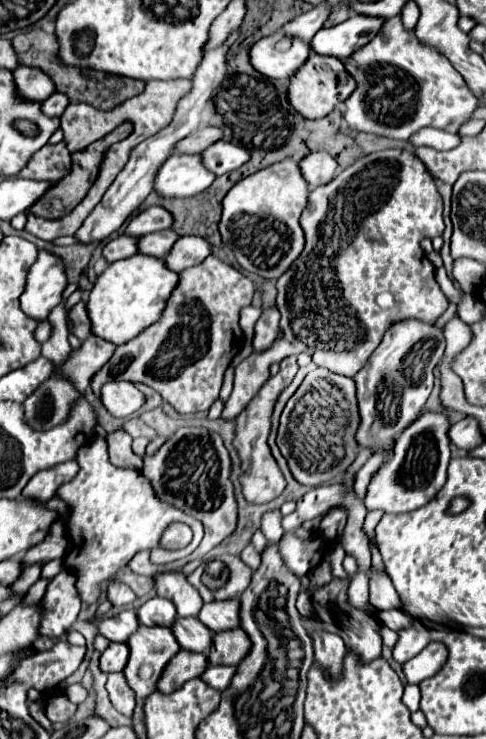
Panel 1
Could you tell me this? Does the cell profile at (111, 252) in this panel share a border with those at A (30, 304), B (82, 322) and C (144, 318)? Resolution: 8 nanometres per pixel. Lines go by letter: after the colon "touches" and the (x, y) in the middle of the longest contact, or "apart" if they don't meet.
A: apart
B: apart
C: touches (123, 258)

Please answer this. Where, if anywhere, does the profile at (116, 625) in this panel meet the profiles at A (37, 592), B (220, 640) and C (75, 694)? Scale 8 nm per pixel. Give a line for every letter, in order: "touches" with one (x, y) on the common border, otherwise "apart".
A: apart
B: apart
C: apart

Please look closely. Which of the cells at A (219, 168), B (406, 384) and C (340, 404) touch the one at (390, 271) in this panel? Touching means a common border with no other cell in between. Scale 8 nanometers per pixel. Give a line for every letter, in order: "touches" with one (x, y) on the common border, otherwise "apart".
A: apart
B: touches (384, 335)
C: touches (334, 372)

